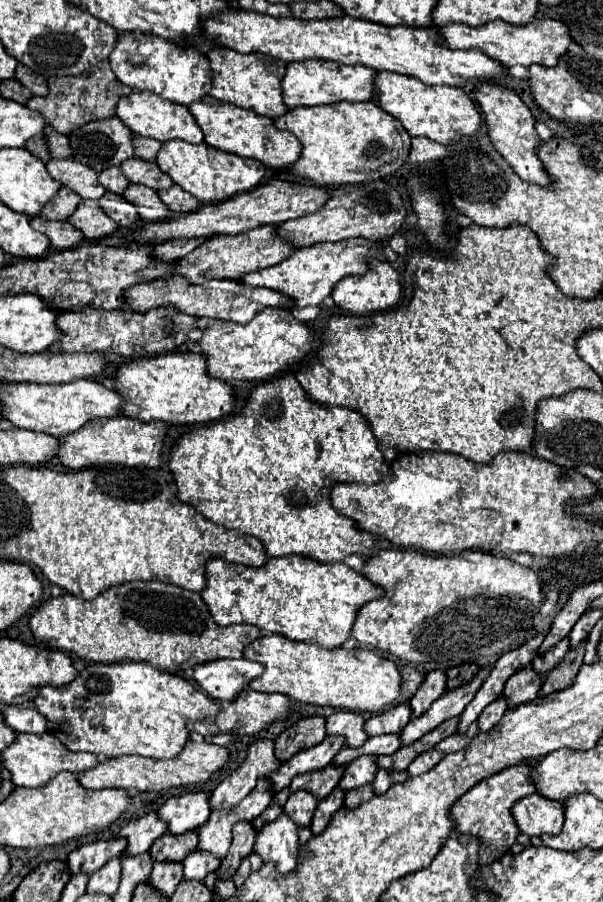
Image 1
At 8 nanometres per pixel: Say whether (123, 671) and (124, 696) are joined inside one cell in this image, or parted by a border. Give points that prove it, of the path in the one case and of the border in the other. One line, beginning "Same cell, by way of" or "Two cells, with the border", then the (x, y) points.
Same cell, by way of (130, 682)

